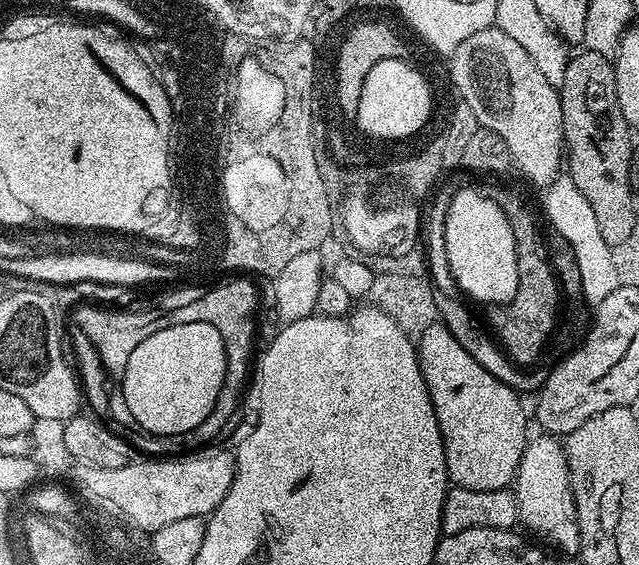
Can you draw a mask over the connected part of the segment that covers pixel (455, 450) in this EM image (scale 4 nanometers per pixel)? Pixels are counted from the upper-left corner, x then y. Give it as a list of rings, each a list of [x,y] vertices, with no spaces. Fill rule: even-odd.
[[[433,323],[419,334],[418,356],[444,440],[449,482],[474,491],[508,489],[529,436],[530,421],[523,413],[521,394],[490,375],[441,323]]]

